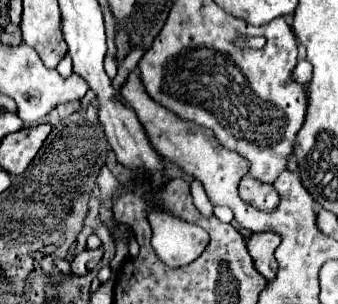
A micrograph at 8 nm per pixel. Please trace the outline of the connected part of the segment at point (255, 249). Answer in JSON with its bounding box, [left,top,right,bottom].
[248,231,280,281]

